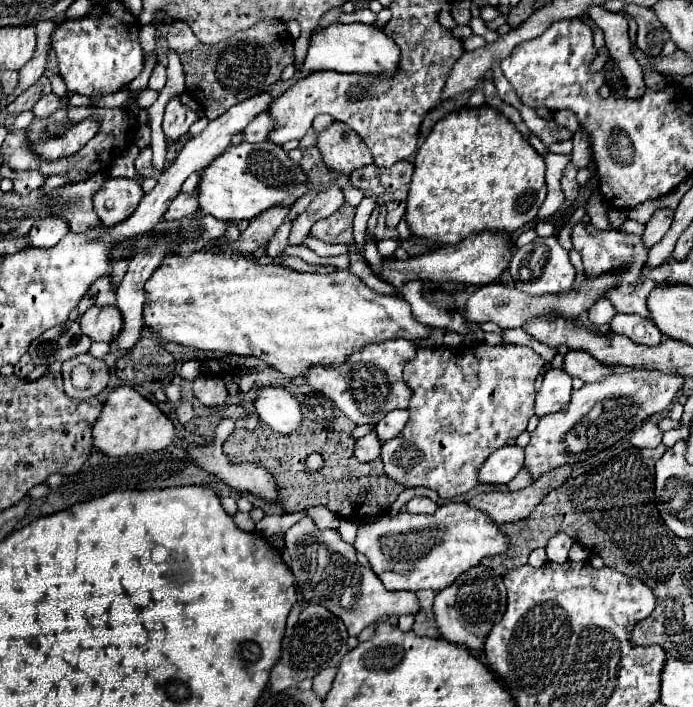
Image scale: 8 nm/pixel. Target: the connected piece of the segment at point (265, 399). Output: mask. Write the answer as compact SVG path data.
M260 389L256 397L256 411L260 419L280 435L290 435L302 427L302 407L286 389Z

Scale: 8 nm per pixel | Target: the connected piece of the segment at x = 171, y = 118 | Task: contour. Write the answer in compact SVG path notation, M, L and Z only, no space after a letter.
M180 95L172 97L168 103L166 103L166 113L164 113L164 121L162 121L162 129L166 133L166 139L168 143L172 141L178 141L180 137L184 137L188 133L188 127L198 121L204 113L200 111L192 111L190 107L182 105L180 101Z

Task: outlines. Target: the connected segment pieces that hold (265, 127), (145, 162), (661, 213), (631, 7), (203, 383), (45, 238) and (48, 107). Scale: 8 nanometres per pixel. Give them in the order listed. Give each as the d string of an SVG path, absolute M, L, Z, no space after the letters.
M264 113L260 117L256 117L256 121L252 121L248 125L248 129L244 129L244 141L252 141L252 143L260 143L266 141L268 135L274 129L274 119L270 113Z
M150 145L140 151L140 155L134 161L134 167L144 177L158 177L158 173L152 169L152 149L150 149Z
M662 207L662 209L656 209L652 219L646 223L646 229L642 233L642 241L644 241L644 247L652 247L656 245L664 233L670 229L672 225L672 217L674 217L674 209L668 209L668 207Z
M626 4L624 9L626 13L632 15L638 24L636 45L644 53L656 57L660 53L662 45L670 39L670 33L664 29L664 25L660 25L660 21L656 21L656 17L650 9L634 4Z
M196 377L194 399L210 409L224 407L228 401L228 391L224 387L224 381L212 381L212 377Z
M48 215L44 219L40 219L28 233L28 239L30 239L30 245L36 245L36 247L52 247L56 245L66 233L70 231L68 227L68 221L64 217L54 217L54 215Z
M50 93L50 95L44 95L44 97L34 105L32 111L34 111L36 117L50 117L50 115L54 115L54 111L56 111L62 103L64 103L62 97Z

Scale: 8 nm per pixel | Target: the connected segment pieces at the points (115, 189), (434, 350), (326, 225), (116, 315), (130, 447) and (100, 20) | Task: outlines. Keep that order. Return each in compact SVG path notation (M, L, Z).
M118 177L118 179L106 179L104 185L94 195L94 213L98 215L100 223L106 227L112 227L120 221L124 221L136 205L140 203L144 191L140 183L134 179Z
M488 345L452 351L448 347L420 347L416 357L406 365L404 379L412 389L410 419L404 431L382 443L384 473L404 487L428 487L440 497L458 497L478 485L478 471L484 461L508 439L526 431L528 419L534 415L534 383L546 361L522 345Z
M344 203L328 219L316 221L310 229L310 235L324 243L344 243L344 245L352 247L354 245L354 237L352 237L354 213L356 213L356 207Z
M92 307L80 317L84 335L92 341L114 341L122 331L122 317L118 307Z
M124 385L114 389L104 399L104 409L94 425L94 445L110 457L142 455L166 449L174 443L176 427L174 423L148 399L144 399L136 389Z
M100 1L92 11L74 21L64 21L52 33L52 49L58 57L60 75L72 93L102 97L124 89L144 65L144 53L136 41L138 19L122 5L122 1Z

